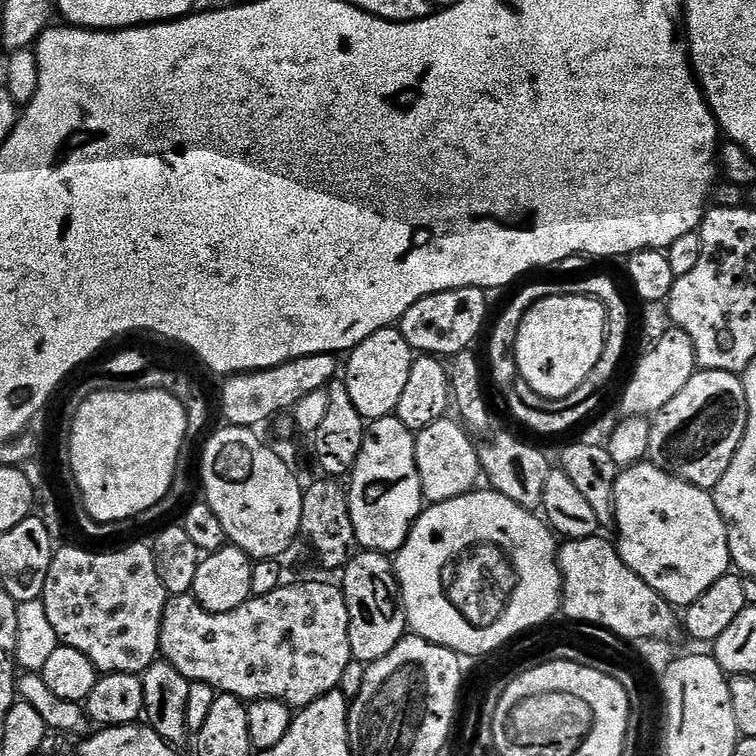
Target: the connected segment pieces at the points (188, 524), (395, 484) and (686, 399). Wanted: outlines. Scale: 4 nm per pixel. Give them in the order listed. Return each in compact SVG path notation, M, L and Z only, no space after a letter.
M207 502L199 503L190 505L185 510L184 520L182 520L186 535L194 541L194 546L198 546L201 553L207 554L200 561L198 575L194 577L194 586L190 595L208 612L229 612L242 606L254 595L250 586L254 561L241 548L235 546L220 548L226 544L222 522L218 522L218 514L214 514L214 510L210 510Z
M395 414L371 421L367 425L362 450L350 469L350 475L352 485L347 485L346 491L357 545L370 552L399 552L408 541L412 525L426 504L420 489L414 433L402 426Z
M698 370L662 406L662 410L655 413L650 430L650 446L648 447L647 459L659 466L664 472L685 480L688 484L693 484L705 490L715 489L717 482L726 474L742 438L746 434L746 422L748 421L748 407L746 406L746 390L744 381L734 372L710 372Z

